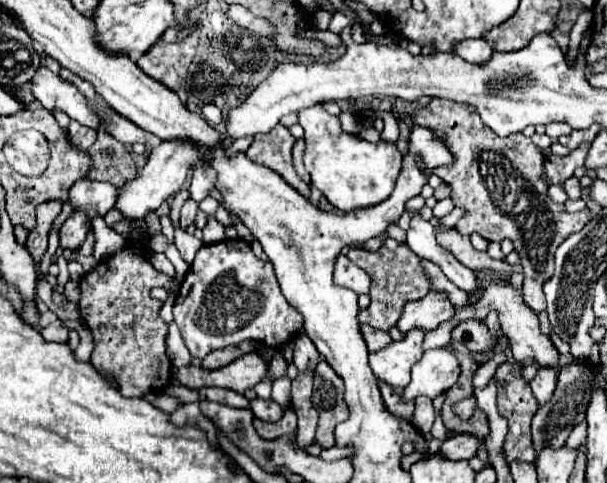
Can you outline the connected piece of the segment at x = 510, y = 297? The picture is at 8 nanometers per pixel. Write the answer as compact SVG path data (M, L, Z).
M476 270L476 276L478 276L478 282L480 286L484 288L484 296L470 308L470 310L458 310L458 314L440 324L436 330L428 332L426 334L426 340L424 340L424 350L430 350L430 348L438 348L438 346L446 346L452 338L450 338L450 328L454 324L458 324L460 320L466 320L466 318L476 318L476 320L484 320L486 314L490 310L496 310L498 312L498 320L500 320L500 326L502 326L502 332L508 336L510 344L512 344L512 354L514 358L520 362L524 358L534 358L540 366L554 366L554 368L560 368L558 364L558 350L554 348L554 344L550 342L548 336L544 336L540 332L540 324L538 324L538 316L526 306L526 302L522 300L522 292L518 292L512 282L510 282L510 276L508 274L500 274L500 272L494 272L494 270Z

